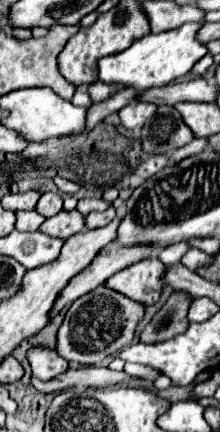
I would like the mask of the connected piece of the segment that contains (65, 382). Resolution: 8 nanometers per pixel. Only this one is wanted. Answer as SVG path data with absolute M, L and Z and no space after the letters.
M79 367L79 369L67 369L65 373L41 381L37 377L31 377L31 385L41 393L59 393L63 389L83 385L83 387L111 387L125 379L131 379L123 371L111 371L107 367Z

